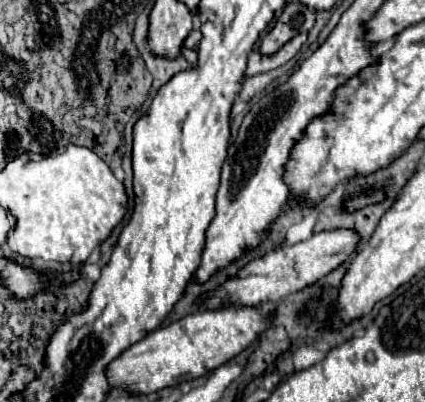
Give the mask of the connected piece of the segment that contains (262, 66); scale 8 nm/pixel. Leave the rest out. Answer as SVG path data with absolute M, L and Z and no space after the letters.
M299 33L295 35L291 41L287 41L277 53L273 55L261 55L259 51L251 51L249 53L249 65L247 65L247 77L251 75L257 75L257 73L265 73L265 71L271 71L271 69L277 69L281 65L285 65L299 49L301 45L307 41L307 35L305 33Z

